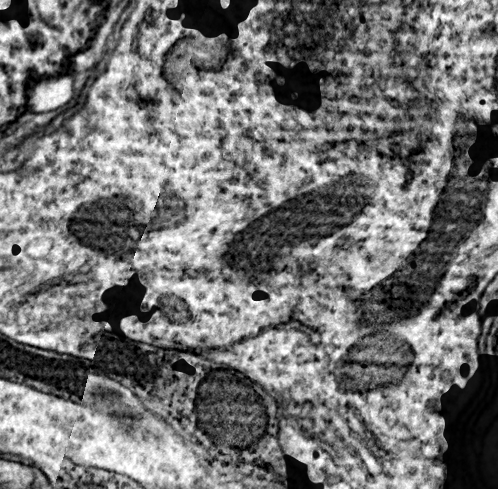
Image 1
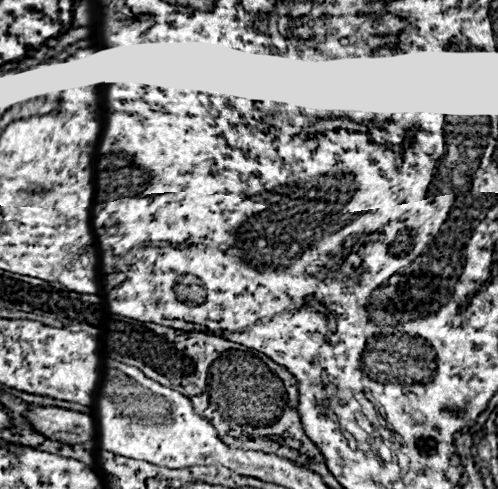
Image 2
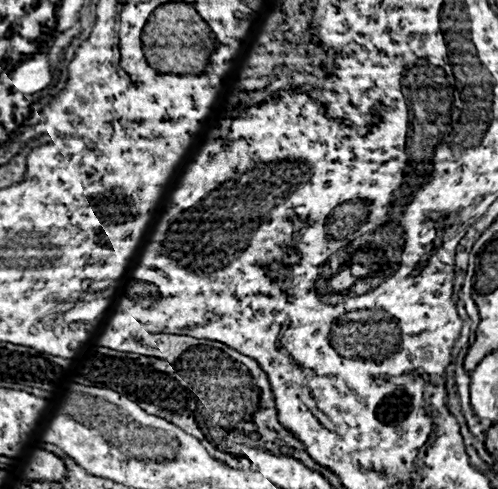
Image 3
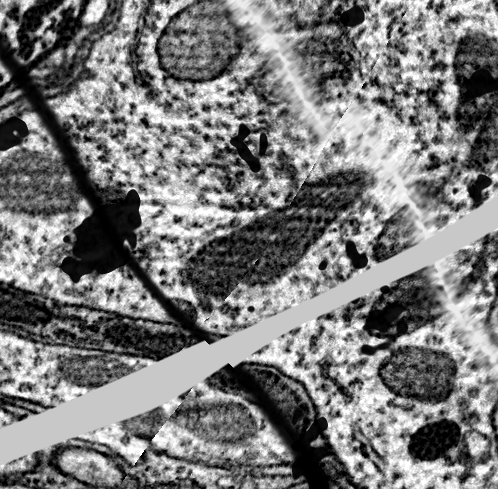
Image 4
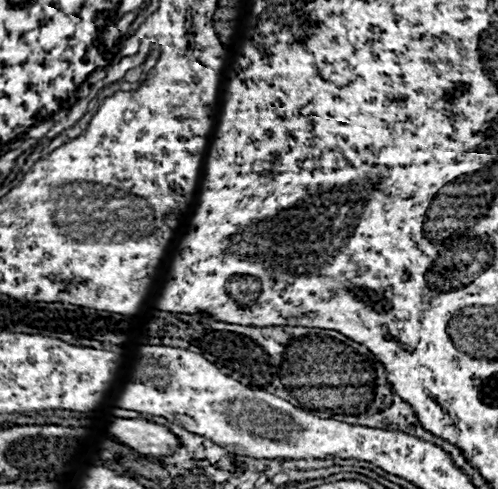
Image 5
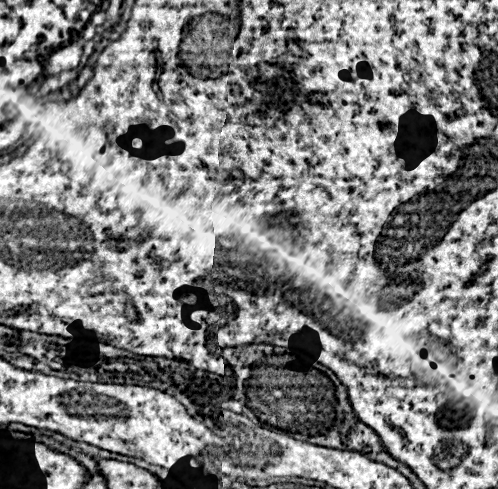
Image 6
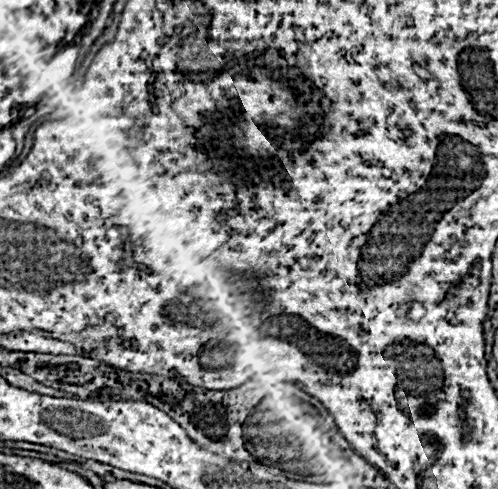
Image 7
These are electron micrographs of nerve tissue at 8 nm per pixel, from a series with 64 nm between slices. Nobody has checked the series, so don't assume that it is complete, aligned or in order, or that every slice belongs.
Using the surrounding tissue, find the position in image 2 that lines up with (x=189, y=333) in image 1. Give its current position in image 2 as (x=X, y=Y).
(x=202, y=314)

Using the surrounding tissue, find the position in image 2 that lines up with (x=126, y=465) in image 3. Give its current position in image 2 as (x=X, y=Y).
(x=131, y=434)

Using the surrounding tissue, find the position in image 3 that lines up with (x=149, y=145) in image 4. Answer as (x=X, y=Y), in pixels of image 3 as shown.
(x=142, y=151)

